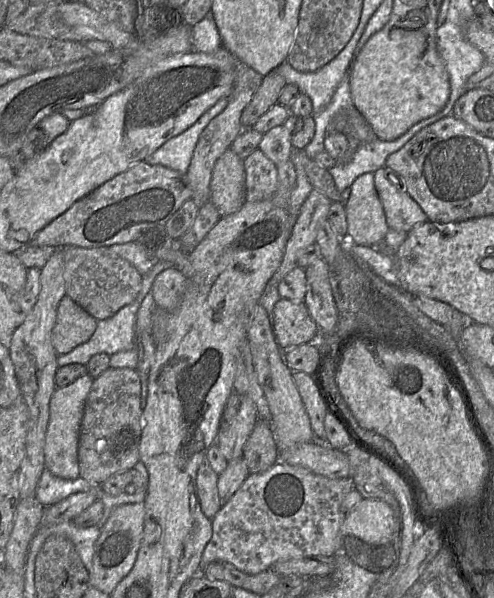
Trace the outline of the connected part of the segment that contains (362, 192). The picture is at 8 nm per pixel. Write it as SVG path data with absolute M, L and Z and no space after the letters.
M374 173L358 176L345 202L350 242L372 246L383 242L389 226L375 188Z

